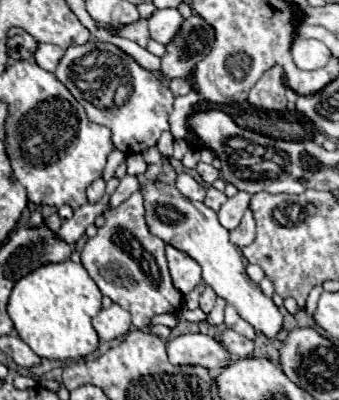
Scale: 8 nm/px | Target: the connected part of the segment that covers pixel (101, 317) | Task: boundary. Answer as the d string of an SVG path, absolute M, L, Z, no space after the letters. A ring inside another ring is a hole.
M112 305L108 309L102 309L94 319L92 319L94 329L98 331L98 337L102 341L114 341L126 335L132 327L130 313L124 311L120 305Z

